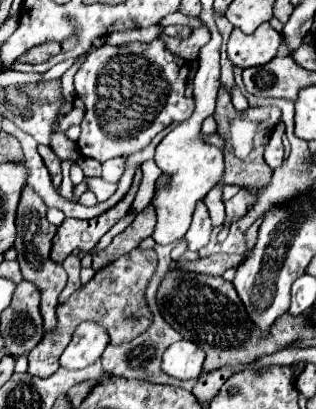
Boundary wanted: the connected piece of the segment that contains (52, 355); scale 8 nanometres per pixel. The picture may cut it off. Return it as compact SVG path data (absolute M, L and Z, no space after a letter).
M132 249L130 253L118 257L114 263L100 269L86 285L76 289L70 299L58 305L58 329L52 335L44 335L44 339L28 353L28 373L34 377L50 377L58 367L58 359L64 347L70 343L74 329L82 321L96 321L108 329L112 343L128 343L136 335L144 333L150 327L150 311L144 301L144 287L156 269L156 253L152 249Z

